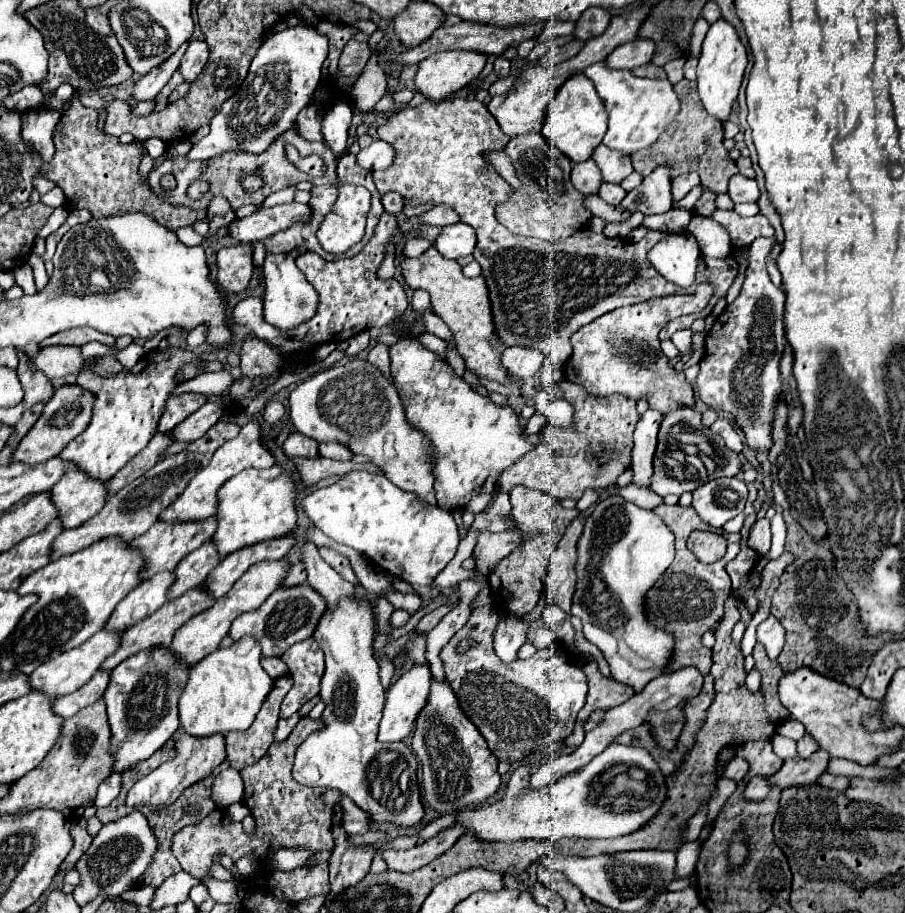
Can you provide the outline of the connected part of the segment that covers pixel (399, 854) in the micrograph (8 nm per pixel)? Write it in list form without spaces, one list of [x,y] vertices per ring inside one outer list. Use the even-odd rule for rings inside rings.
[[[455,824],[453,828],[441,832],[439,836],[435,836],[435,838],[427,840],[425,844],[415,846],[411,850],[385,850],[383,858],[389,866],[389,870],[413,872],[413,870],[427,866],[431,860],[439,858],[441,854],[445,854],[461,834],[465,834],[465,830],[461,830],[461,826]]]

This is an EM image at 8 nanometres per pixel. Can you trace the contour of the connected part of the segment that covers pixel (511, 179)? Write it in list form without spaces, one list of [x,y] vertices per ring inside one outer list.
[[[493,150],[493,152],[487,154],[487,158],[489,158],[489,162],[493,164],[493,168],[495,168],[513,188],[519,188],[519,186],[521,186],[521,182],[517,182],[515,174],[513,174],[513,164],[511,164],[509,158],[503,154],[503,150]]]

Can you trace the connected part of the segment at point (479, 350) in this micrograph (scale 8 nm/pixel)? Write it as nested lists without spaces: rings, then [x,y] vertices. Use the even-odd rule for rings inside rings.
[[[433,246],[425,254],[421,254],[419,258],[405,258],[401,262],[401,268],[403,268],[401,274],[405,278],[405,284],[409,288],[427,290],[431,294],[433,312],[453,332],[453,338],[457,342],[457,350],[459,350],[459,354],[465,360],[465,366],[469,370],[473,370],[489,380],[521,386],[521,382],[513,382],[513,378],[509,378],[505,374],[505,370],[501,370],[499,360],[501,360],[505,346],[501,346],[501,342],[497,342],[497,338],[493,334],[491,302],[489,302],[485,280],[481,276],[465,278],[461,272],[461,266],[455,260],[441,258]]]

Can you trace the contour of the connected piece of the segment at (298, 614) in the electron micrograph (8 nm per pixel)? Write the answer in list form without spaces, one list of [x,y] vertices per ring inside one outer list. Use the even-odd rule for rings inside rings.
[[[301,584],[301,586],[285,588],[285,590],[277,588],[257,610],[245,612],[239,618],[235,618],[231,624],[229,636],[237,642],[241,636],[249,634],[255,640],[263,642],[263,656],[265,658],[281,656],[295,642],[311,638],[311,634],[317,626],[317,618],[323,612],[325,612],[325,600],[309,584]]]

